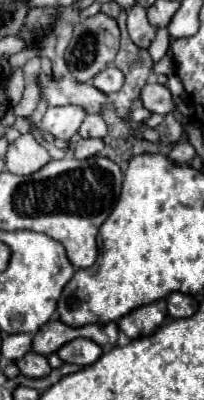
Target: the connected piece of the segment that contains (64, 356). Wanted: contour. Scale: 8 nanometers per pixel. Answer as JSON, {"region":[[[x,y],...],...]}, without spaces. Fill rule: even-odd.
{"region":[[[77,338],[73,342],[67,342],[63,348],[59,348],[57,356],[63,362],[69,362],[69,364],[89,366],[89,364],[97,362],[97,358],[101,356],[101,346],[95,344],[95,342],[91,342],[91,340]]]}

